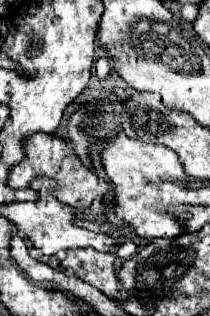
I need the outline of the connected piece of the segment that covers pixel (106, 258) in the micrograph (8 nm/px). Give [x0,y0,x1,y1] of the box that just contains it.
[61,249,125,299]

